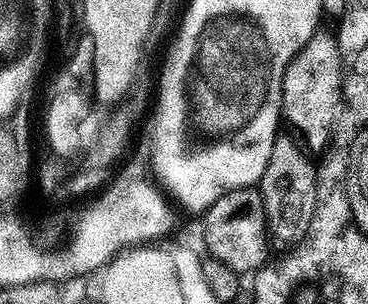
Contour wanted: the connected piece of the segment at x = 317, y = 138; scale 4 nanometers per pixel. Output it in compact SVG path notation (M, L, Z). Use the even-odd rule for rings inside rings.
M333 33L312 35L304 49L287 65L281 82L281 114L284 122L289 122L301 134L300 142L310 152L321 153L329 146L343 103L341 77L341 55L337 52L337 36Z

